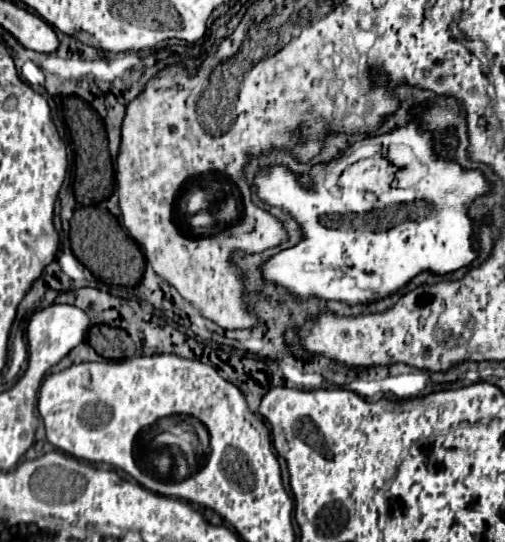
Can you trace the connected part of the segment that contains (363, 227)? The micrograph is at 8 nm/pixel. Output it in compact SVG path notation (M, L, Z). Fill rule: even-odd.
M421 109L413 111L415 119L409 125L399 127L389 135L377 135L357 141L355 145L371 145L379 151L373 153L371 159L357 161L355 165L347 167L345 173L335 173L331 165L313 167L311 191L303 191L299 187L297 175L293 175L287 167L261 169L261 173L255 177L259 197L269 205L277 205L285 213L293 215L303 229L301 243L281 251L263 265L263 275L267 281L285 287L297 297L319 297L325 301L333 299L353 305L359 301L367 303L379 297L387 297L389 293L407 285L409 279L421 271L429 269L433 273L445 275L469 265L475 259L477 253L471 245L473 227L467 217L467 207L477 195L489 189L489 183L485 181L485 177L479 175L479 171L461 173L465 169L461 169L457 163L439 161L439 157L433 153L431 133L421 131L419 127L419 111ZM349 197L413 197L415 201L349 201Z

